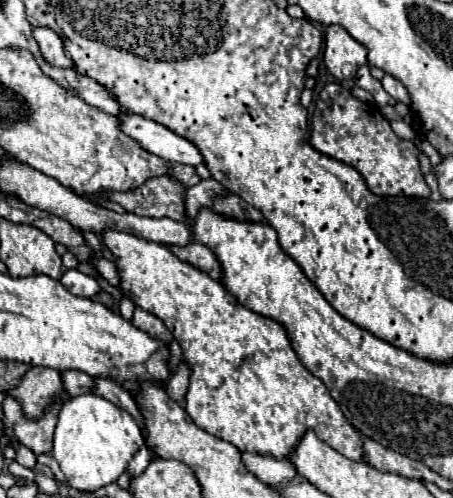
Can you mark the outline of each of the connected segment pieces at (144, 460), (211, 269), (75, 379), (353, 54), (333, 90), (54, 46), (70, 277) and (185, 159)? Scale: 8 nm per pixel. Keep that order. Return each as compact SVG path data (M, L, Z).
M142 448L142 450L130 460L130 464L128 464L128 474L130 474L130 478L140 476L140 474L146 470L148 464L150 464L150 450L148 450L148 448Z
M188 242L186 246L168 246L182 262L192 264L194 268L206 272L210 278L220 280L222 276L222 268L214 256L214 252L210 248L206 248L200 242Z
M62 372L62 382L66 384L70 396L82 396L94 390L94 378L84 372Z
M328 26L324 62L332 76L338 80L349 79L362 64L368 62L368 50L342 26Z
M336 82L326 84L316 100L310 144L322 154L354 166L378 196L430 196L430 188L420 172L420 150L414 142L398 138L374 104L356 100L350 90Z
M36 26L32 30L32 36L38 42L40 54L48 64L60 66L60 68L74 68L72 60L66 56L66 52L62 48L62 38L56 32L50 32L50 28Z
M68 270L68 272L62 276L62 284L66 284L66 288L70 288L72 294L82 296L82 298L86 298L86 296L92 298L94 294L100 292L98 282L96 282L94 278L90 278L90 276L78 272L78 270Z
M120 112L118 120L120 120L120 130L132 140L136 140L150 154L156 154L176 164L190 164L190 166L202 164L198 148L186 138L168 130L166 126L128 112Z

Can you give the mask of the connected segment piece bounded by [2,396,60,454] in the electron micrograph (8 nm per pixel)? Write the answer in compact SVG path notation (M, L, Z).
M6 396L2 404L2 412L4 412L2 422L6 428L14 432L20 444L30 448L34 454L48 454L52 450L52 436L56 428L58 408L60 404L52 404L52 408L40 420L30 422L22 416L22 408L18 400L14 400L12 396Z

